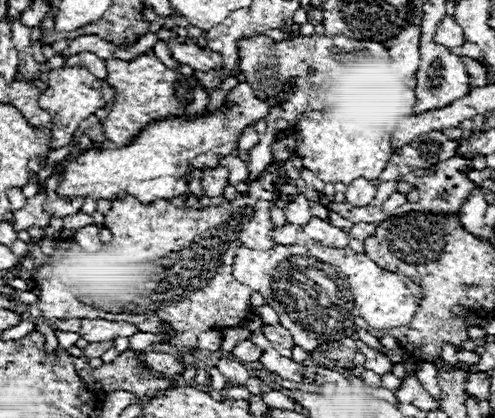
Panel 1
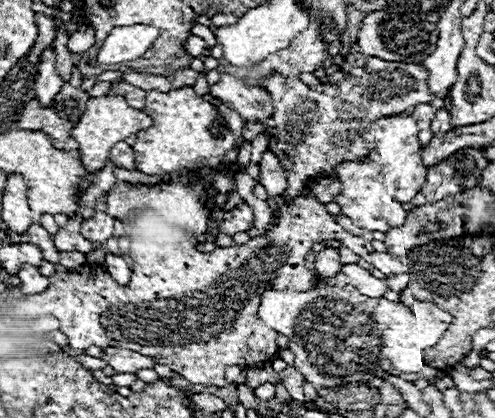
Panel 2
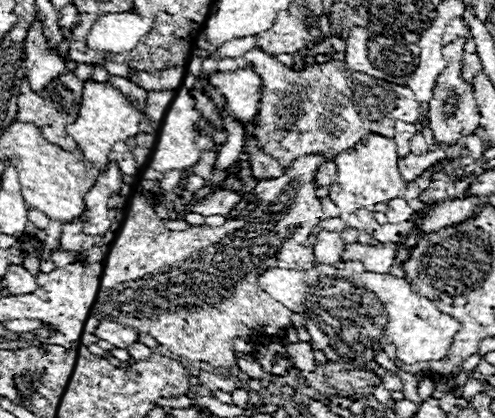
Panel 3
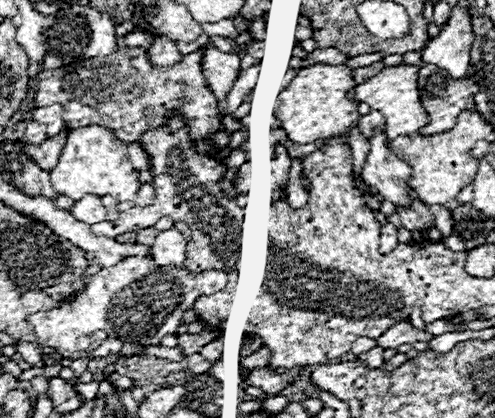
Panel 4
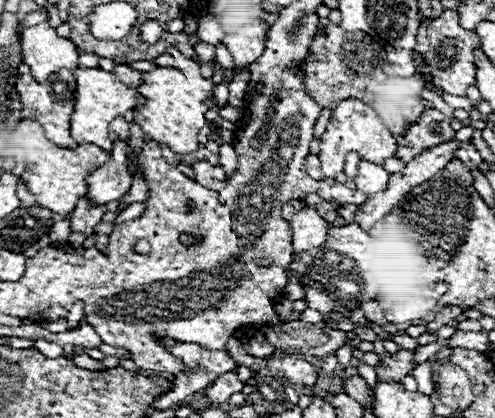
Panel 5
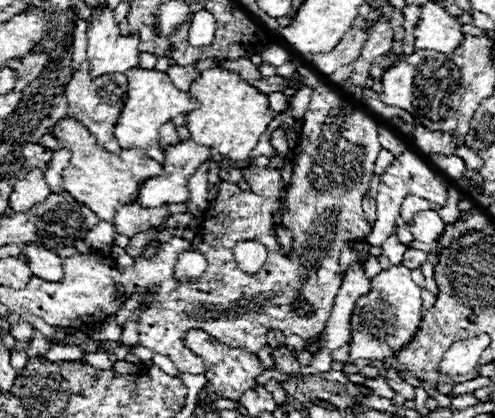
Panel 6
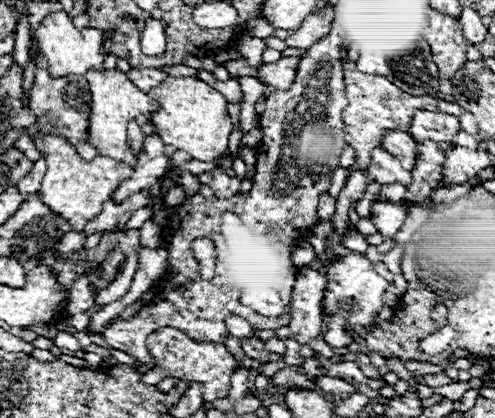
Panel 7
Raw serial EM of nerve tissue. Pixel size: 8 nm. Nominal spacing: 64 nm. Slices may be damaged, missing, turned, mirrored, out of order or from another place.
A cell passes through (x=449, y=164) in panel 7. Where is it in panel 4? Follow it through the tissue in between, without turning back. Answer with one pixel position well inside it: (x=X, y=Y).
(x=21, y=172)

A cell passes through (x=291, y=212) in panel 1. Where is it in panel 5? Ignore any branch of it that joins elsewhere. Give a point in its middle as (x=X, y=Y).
(x=311, y=230)

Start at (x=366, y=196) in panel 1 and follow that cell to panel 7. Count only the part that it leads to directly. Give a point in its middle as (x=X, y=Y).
(x=389, y=218)

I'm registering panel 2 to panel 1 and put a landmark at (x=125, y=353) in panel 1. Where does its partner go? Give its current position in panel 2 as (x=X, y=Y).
(x=156, y=383)

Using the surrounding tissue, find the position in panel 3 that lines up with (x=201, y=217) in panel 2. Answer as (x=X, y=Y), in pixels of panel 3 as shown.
(x=176, y=203)

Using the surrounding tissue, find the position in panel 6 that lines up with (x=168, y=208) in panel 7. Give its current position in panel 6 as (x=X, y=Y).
(x=207, y=210)

